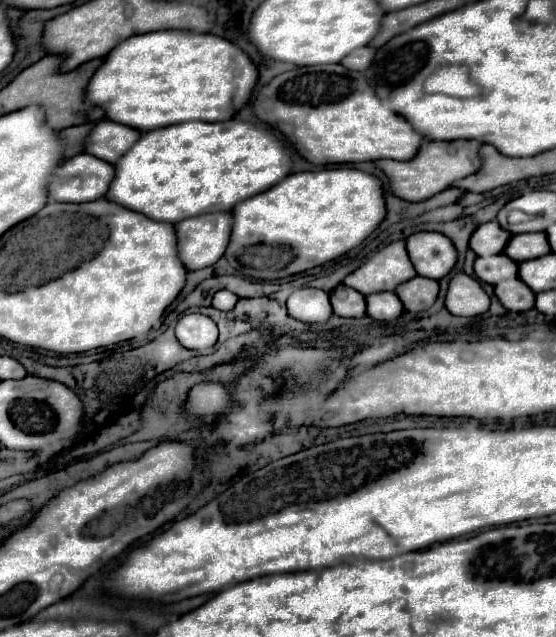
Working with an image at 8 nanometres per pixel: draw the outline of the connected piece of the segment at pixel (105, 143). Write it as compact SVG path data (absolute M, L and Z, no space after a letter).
M102 120L96 122L94 128L90 130L84 150L100 160L114 164L114 160L118 160L118 156L122 156L122 152L126 152L126 148L130 148L130 144L138 140L138 136L140 132L130 126Z

